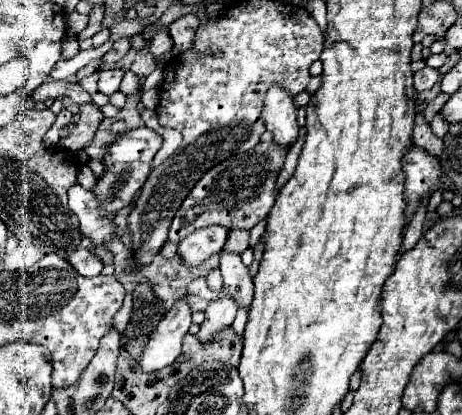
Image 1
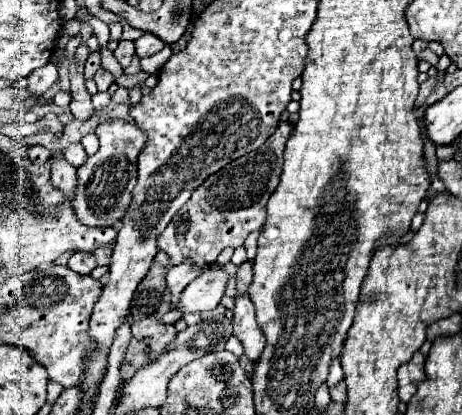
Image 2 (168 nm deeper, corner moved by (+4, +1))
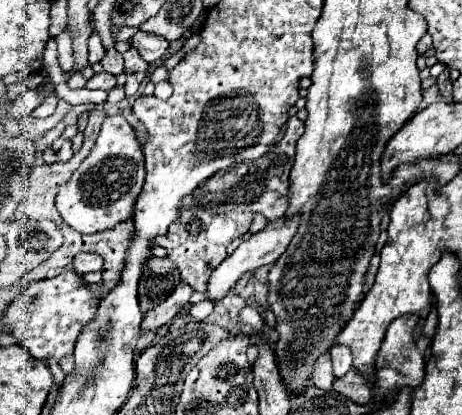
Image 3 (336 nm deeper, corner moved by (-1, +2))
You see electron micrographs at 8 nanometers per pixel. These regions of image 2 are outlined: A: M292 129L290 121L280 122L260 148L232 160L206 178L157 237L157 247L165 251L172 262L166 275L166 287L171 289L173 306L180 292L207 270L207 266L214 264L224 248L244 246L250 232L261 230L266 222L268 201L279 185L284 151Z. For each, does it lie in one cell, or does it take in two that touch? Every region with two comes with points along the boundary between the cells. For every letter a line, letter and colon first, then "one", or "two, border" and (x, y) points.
A: two, border (172, 266), (184, 260), (189, 260), (196, 265), (204, 264), (206, 266)

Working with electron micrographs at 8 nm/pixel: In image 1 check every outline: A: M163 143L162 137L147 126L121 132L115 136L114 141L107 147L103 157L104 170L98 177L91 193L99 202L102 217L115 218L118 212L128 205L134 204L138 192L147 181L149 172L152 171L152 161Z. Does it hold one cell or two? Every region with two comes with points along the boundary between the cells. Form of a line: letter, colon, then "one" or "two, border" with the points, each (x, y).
A: one

